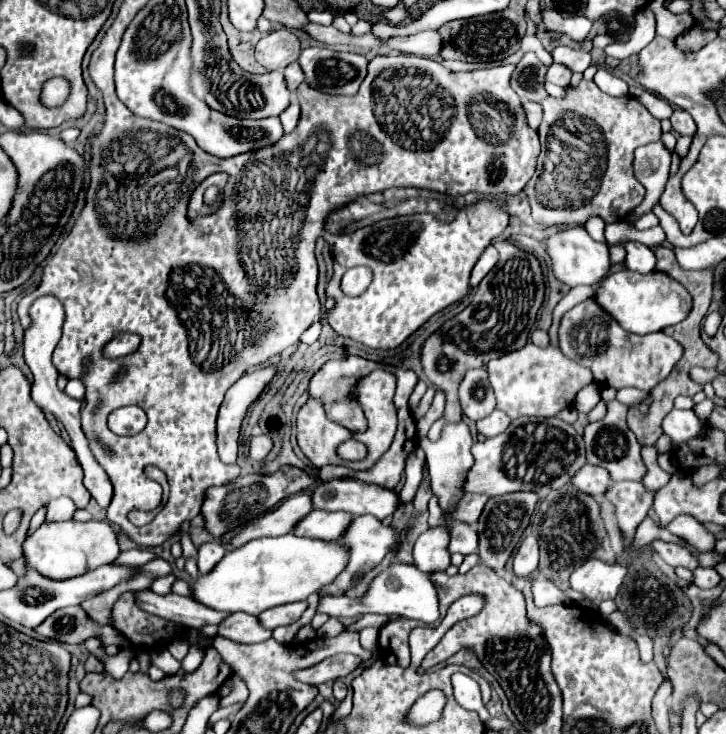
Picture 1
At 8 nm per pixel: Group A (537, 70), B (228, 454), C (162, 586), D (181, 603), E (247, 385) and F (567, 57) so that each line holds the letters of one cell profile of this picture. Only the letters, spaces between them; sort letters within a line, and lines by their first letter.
A
B E
C
D
F

